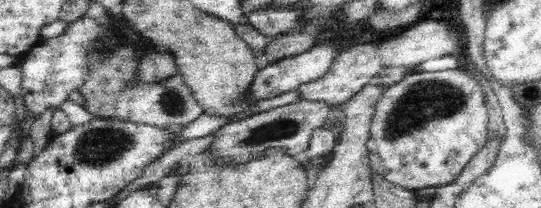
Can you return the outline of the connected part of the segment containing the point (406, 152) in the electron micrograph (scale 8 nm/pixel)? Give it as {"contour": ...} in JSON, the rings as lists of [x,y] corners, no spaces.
{"contour":[[[464,68],[435,72],[410,71],[400,82],[385,88],[378,99],[371,120],[367,142],[369,165],[395,186],[418,191],[442,187],[456,180],[468,162],[487,144],[489,110],[482,83]]]}

